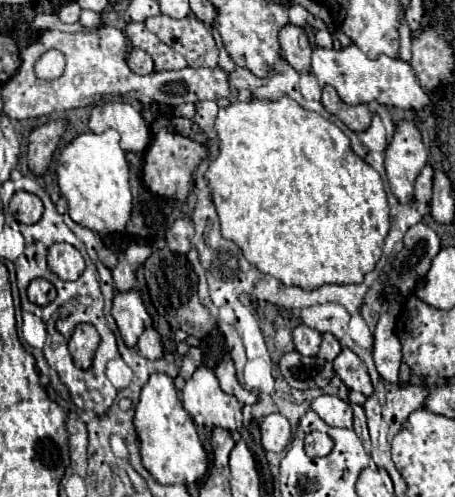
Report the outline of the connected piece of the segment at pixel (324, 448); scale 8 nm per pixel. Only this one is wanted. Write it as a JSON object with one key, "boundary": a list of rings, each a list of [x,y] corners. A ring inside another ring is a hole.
{"boundary":[[[312,432],[306,438],[306,454],[308,456],[328,456],[332,452],[332,438],[322,432]]]}

